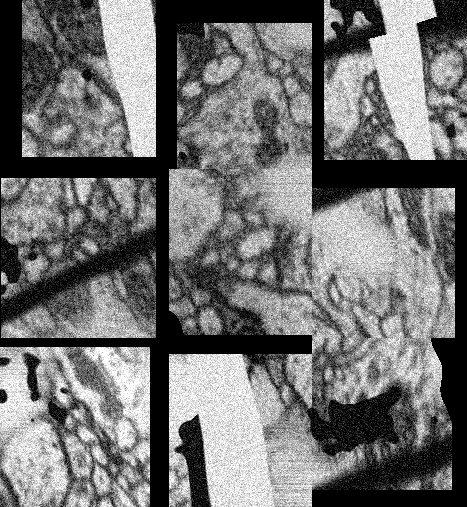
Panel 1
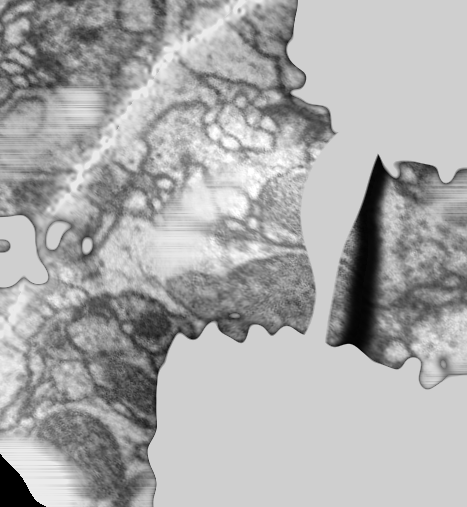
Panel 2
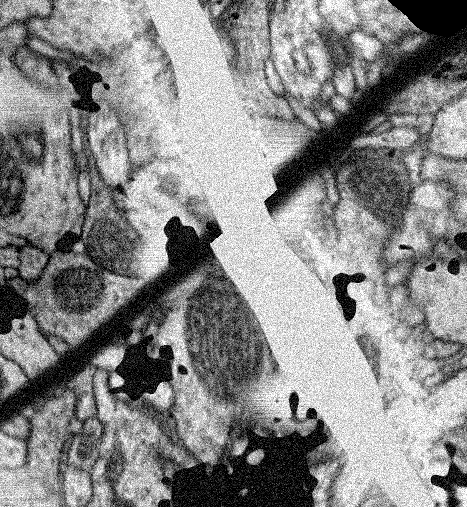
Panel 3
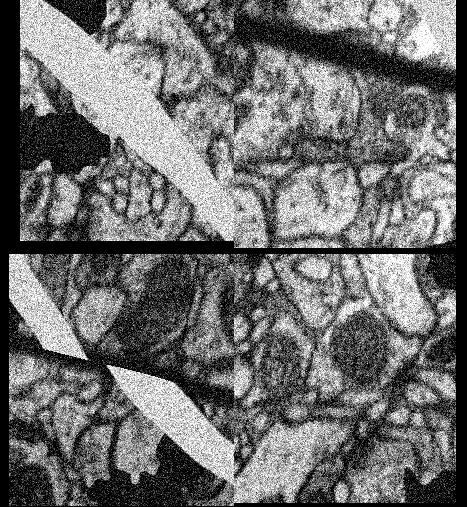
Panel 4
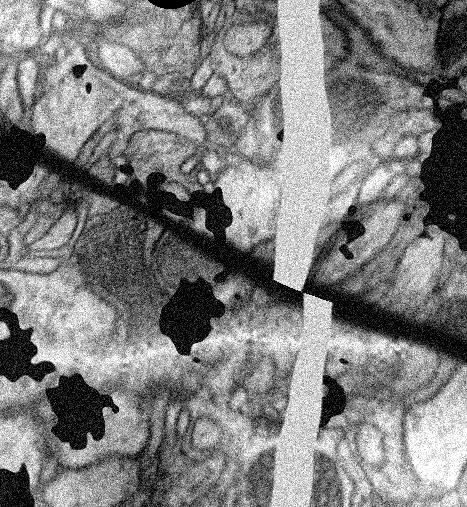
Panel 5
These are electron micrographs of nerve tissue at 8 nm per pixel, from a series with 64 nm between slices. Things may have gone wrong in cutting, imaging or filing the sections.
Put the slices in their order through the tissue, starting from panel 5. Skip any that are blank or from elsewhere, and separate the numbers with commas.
5, 2, 4, 1, 3

